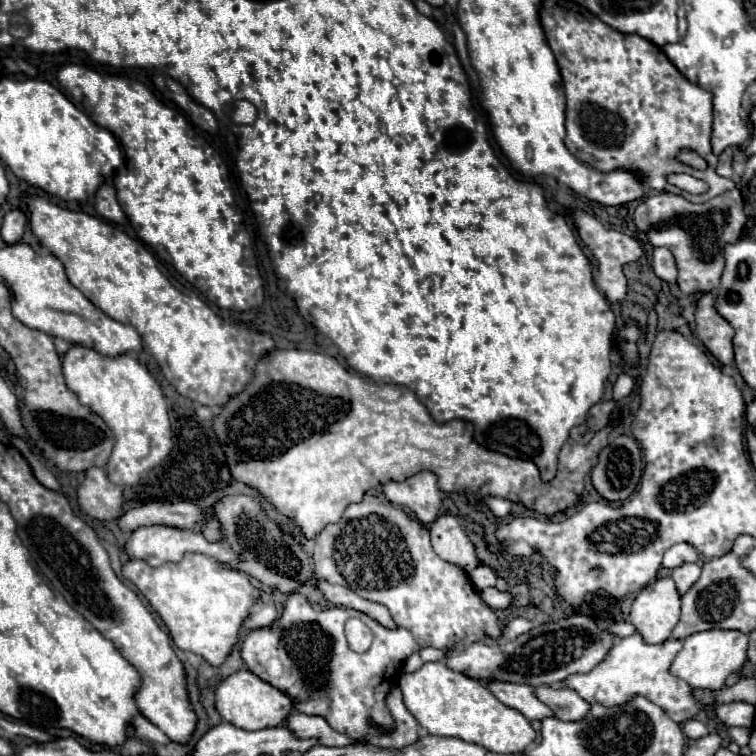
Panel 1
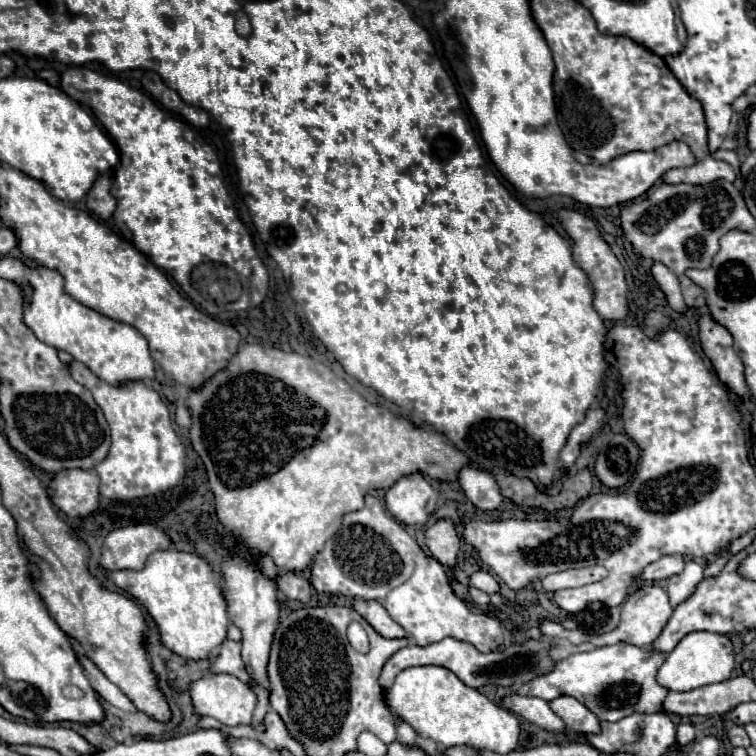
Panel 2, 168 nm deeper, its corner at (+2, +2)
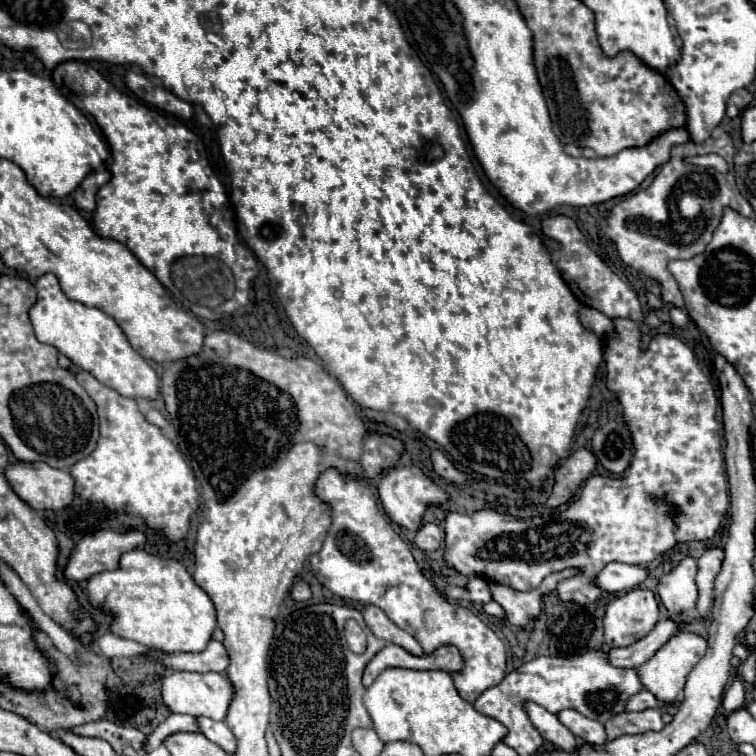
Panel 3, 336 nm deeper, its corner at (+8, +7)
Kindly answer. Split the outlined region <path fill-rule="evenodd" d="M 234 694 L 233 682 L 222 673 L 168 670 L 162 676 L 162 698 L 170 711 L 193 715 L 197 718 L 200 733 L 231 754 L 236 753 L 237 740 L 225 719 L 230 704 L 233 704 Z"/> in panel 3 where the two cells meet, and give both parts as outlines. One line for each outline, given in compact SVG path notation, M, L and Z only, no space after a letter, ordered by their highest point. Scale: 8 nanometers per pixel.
M168 670L162 676L162 698L172 713L187 713L195 718L204 716L214 721L225 721L234 694L233 682L222 673Z
M200 716L197 718L199 731L210 739L214 744L219 745L226 753L235 754L237 749L236 736L225 721L214 721L209 717Z

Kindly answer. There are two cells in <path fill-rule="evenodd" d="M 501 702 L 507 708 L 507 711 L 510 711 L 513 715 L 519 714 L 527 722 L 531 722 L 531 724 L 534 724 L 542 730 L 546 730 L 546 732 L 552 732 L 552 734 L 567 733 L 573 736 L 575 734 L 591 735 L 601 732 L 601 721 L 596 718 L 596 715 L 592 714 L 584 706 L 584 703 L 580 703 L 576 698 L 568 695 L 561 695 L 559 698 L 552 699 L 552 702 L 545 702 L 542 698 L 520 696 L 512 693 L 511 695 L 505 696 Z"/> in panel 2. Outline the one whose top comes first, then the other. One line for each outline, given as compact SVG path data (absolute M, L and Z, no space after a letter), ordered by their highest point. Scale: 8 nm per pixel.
M512 693L505 696L501 701L507 711L513 715L522 716L527 722L531 722L538 728L552 732L552 734L567 733L564 720L559 718L549 706L549 702L545 702L542 698L520 696Z
M561 695L559 698L552 699L549 706L559 718L564 720L568 735L591 735L601 732L601 721L576 698Z

